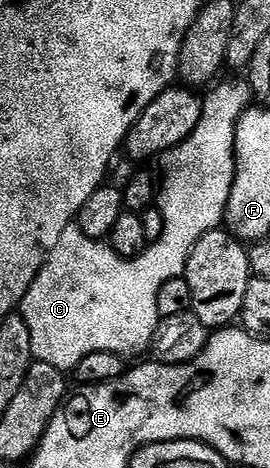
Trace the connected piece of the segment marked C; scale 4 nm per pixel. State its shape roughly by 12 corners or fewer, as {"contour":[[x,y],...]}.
{"contour":[[245,79],[161,157],[164,234],[135,260],[76,226],[20,314],[41,363],[153,345],[156,294],[223,223]]}

